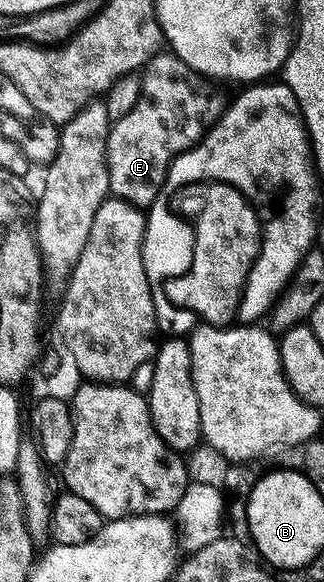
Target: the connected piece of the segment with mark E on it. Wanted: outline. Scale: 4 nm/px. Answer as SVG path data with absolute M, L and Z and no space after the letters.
M158 52L156 56L149 59L145 63L143 69L140 71L139 77L141 79L141 95L135 104L135 108L131 108L131 112L127 112L127 116L116 119L110 125L109 134L105 137L105 163L107 164L107 172L109 173L109 192L112 197L122 198L125 202L138 208L148 208L153 205L153 201L158 198L161 193L161 186L165 184L165 178L169 175L169 166L174 160L183 152L190 150L192 146L197 145L198 142L204 138L205 133L217 123L218 118L221 117L223 109L223 101L217 94L213 94L212 85L207 84L206 79L202 78L200 74L193 71L190 66L183 64L183 60L179 60L176 54L172 52Z

